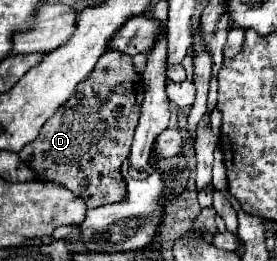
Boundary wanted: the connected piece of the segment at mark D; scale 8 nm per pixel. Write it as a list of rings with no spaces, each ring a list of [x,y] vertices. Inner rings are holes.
[[[106,51],[96,63],[96,71],[76,85],[70,99],[42,125],[40,135],[18,153],[22,163],[32,167],[42,181],[52,181],[80,195],[86,207],[122,201],[126,183],[120,169],[132,145],[142,97],[144,83],[134,71],[132,57],[120,51]]]

